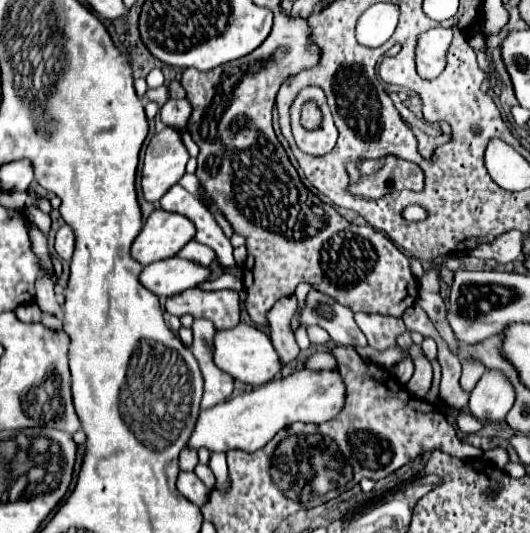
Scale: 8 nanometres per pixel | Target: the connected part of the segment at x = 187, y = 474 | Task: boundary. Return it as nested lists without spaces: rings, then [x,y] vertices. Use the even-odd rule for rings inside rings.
[[[181,471],[177,489],[181,495],[185,495],[189,501],[193,501],[197,507],[203,507],[209,499],[209,489],[201,483],[201,479],[193,471]]]

